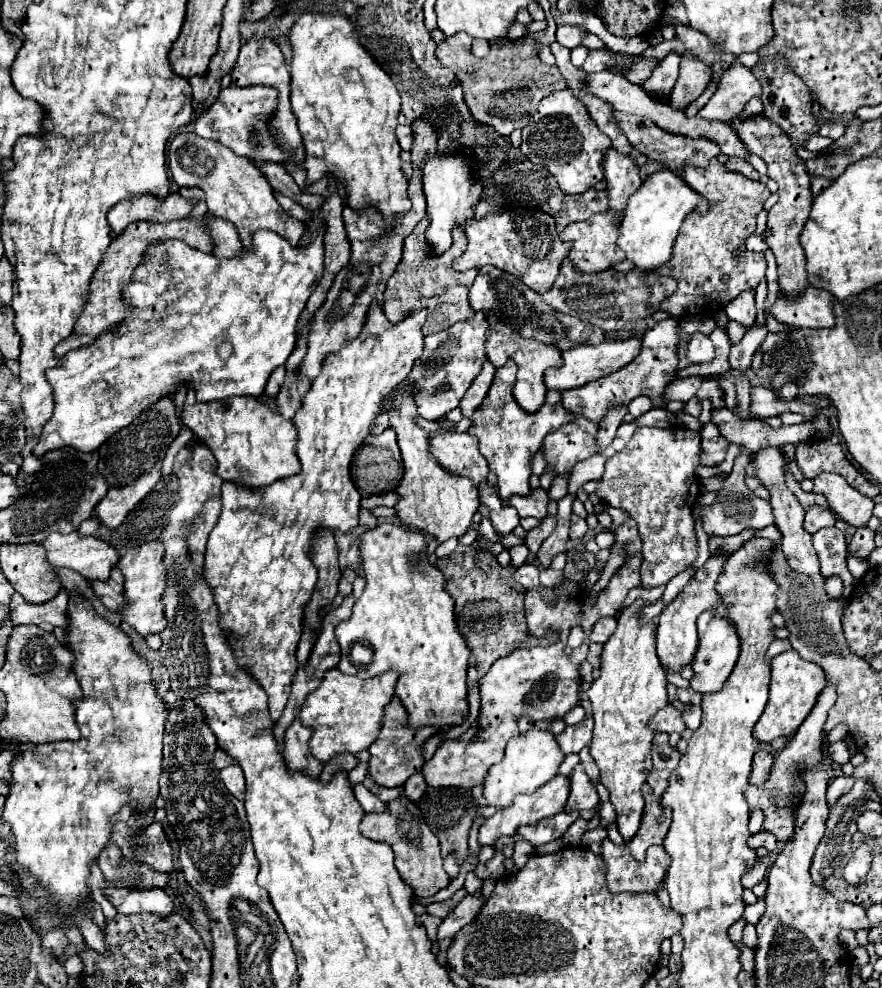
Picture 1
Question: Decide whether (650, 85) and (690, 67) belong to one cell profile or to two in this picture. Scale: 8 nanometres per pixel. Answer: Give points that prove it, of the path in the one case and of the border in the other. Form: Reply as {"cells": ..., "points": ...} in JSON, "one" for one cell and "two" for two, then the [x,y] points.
{"cells":"two","points":[[668,99],[668,96],[669,94],[671,94],[672,89],[674,88],[674,85],[676,84],[676,81],[679,77],[681,55]]}

